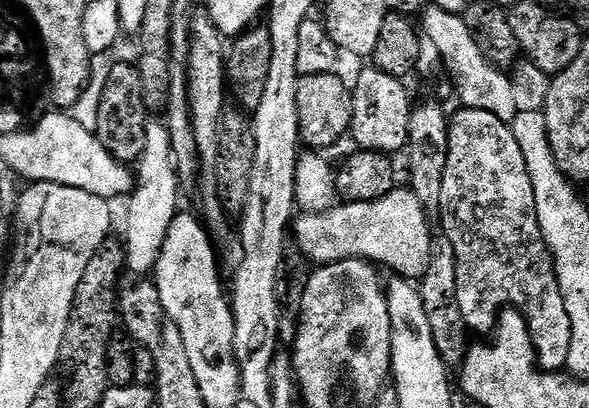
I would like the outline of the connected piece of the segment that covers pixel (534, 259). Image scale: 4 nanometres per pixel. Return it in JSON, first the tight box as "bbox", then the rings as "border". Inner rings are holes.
{"bbox":[439,107,571,372],"border":[[[462,107],[460,111],[455,114],[452,113],[451,119],[448,121],[449,153],[447,154],[446,169],[443,171],[441,207],[439,211],[441,226],[439,228],[454,246],[458,278],[457,300],[462,316],[466,320],[466,326],[473,332],[492,333],[498,316],[508,307],[516,308],[525,315],[525,320],[529,323],[529,333],[537,351],[537,363],[546,372],[564,369],[569,363],[569,355],[571,354],[571,318],[567,318],[567,306],[563,306],[563,294],[559,290],[557,271],[553,265],[553,255],[550,254],[547,242],[541,233],[537,207],[535,206],[535,190],[531,186],[531,174],[527,174],[527,162],[523,162],[523,150],[519,150],[519,142],[515,142],[515,134],[512,127],[504,124],[499,118],[495,118],[495,114],[487,114],[487,110],[475,110],[467,107]]]}

